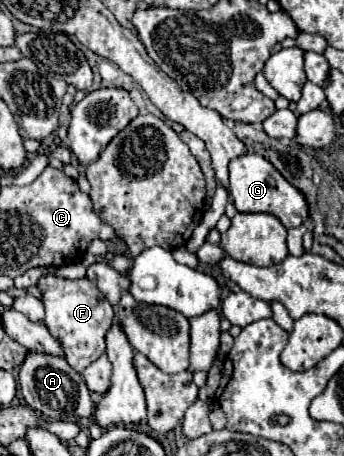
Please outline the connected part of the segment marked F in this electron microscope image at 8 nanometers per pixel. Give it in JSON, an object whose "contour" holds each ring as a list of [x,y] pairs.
{"contour":[[[48,273],[38,281],[38,289],[42,293],[42,303],[46,309],[44,325],[48,327],[50,335],[60,341],[66,361],[76,371],[82,371],[106,351],[106,335],[114,325],[114,309],[110,301],[96,287],[96,283],[86,277],[64,279]]]}

